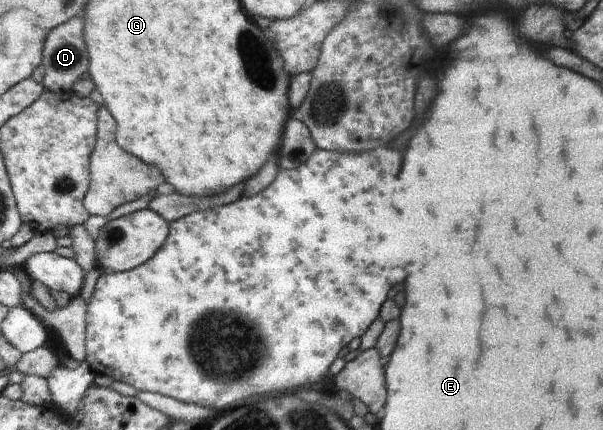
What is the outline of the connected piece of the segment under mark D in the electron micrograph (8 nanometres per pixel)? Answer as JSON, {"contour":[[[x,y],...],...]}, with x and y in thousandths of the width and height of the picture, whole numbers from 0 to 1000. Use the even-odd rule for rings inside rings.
{"contour":[[[136,40],[116,44],[103,63],[90,67],[90,81],[76,91],[70,126],[73,151],[71,202],[85,214],[118,212],[119,198],[148,160],[146,123],[136,91]]]}

